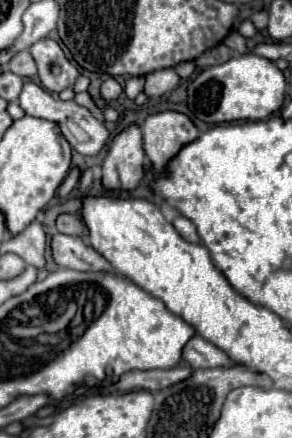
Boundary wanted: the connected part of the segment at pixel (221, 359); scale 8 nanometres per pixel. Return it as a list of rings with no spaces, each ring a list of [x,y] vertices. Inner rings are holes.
[[[198,333],[184,345],[182,359],[190,363],[194,369],[208,369],[208,367],[230,367],[234,365],[224,351],[220,351],[210,341],[202,339]],[[194,363],[194,365],[192,365]]]

